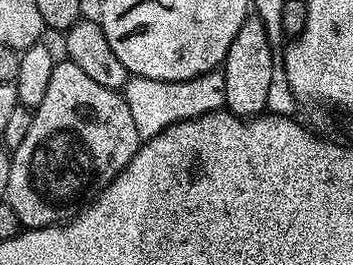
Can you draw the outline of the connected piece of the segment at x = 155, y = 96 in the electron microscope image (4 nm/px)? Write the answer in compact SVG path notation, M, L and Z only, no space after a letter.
M223 70L208 71L199 77L187 81L155 81L151 77L134 75L125 82L123 94L127 109L131 109L131 118L135 120L135 129L139 129L142 141L163 133L173 123L182 123L212 111L225 107L227 88L223 81Z

